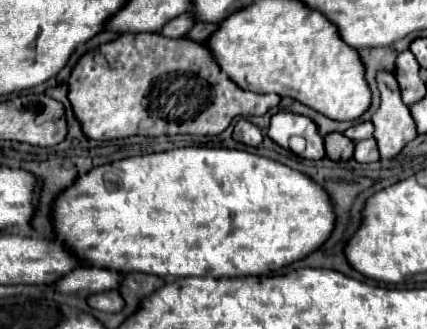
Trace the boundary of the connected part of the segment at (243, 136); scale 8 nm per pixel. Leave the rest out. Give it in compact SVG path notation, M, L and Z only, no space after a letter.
M240 120L236 122L234 126L234 140L242 142L242 144L248 144L248 146L258 146L262 142L262 132L258 126L250 124L248 120Z

